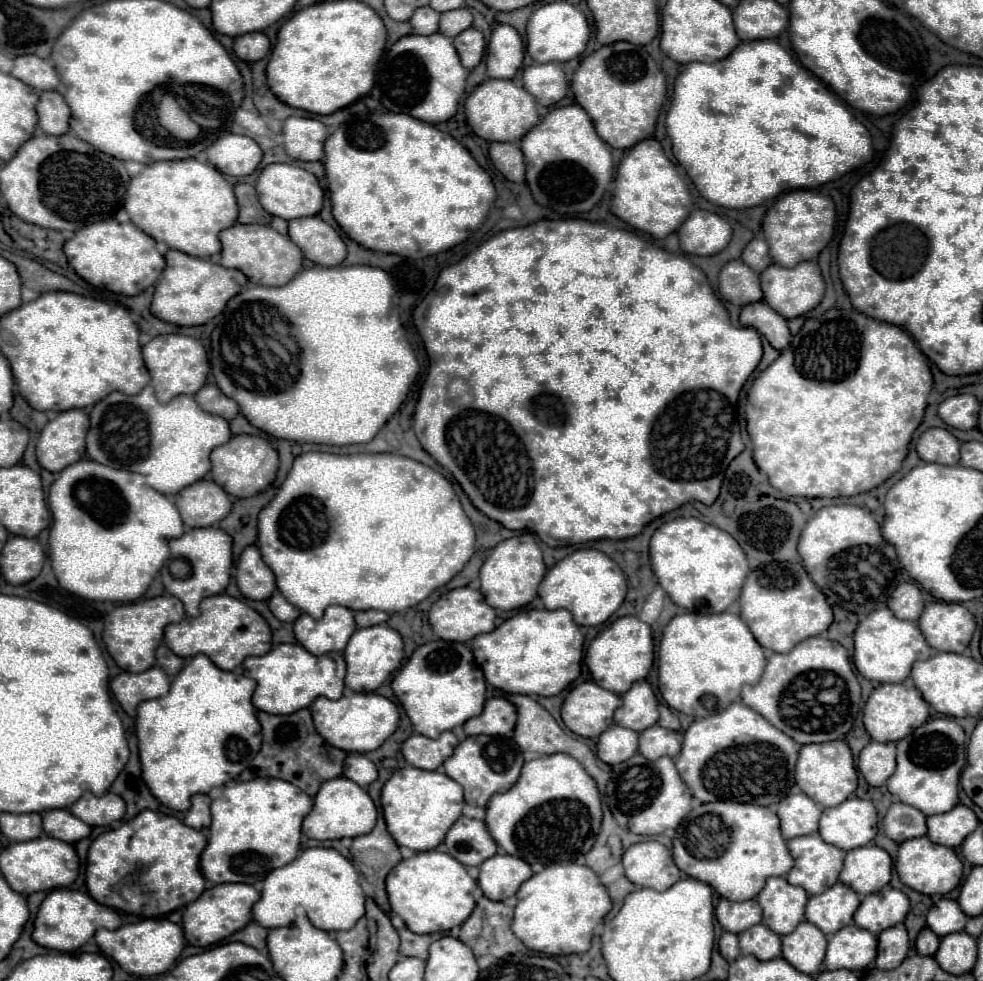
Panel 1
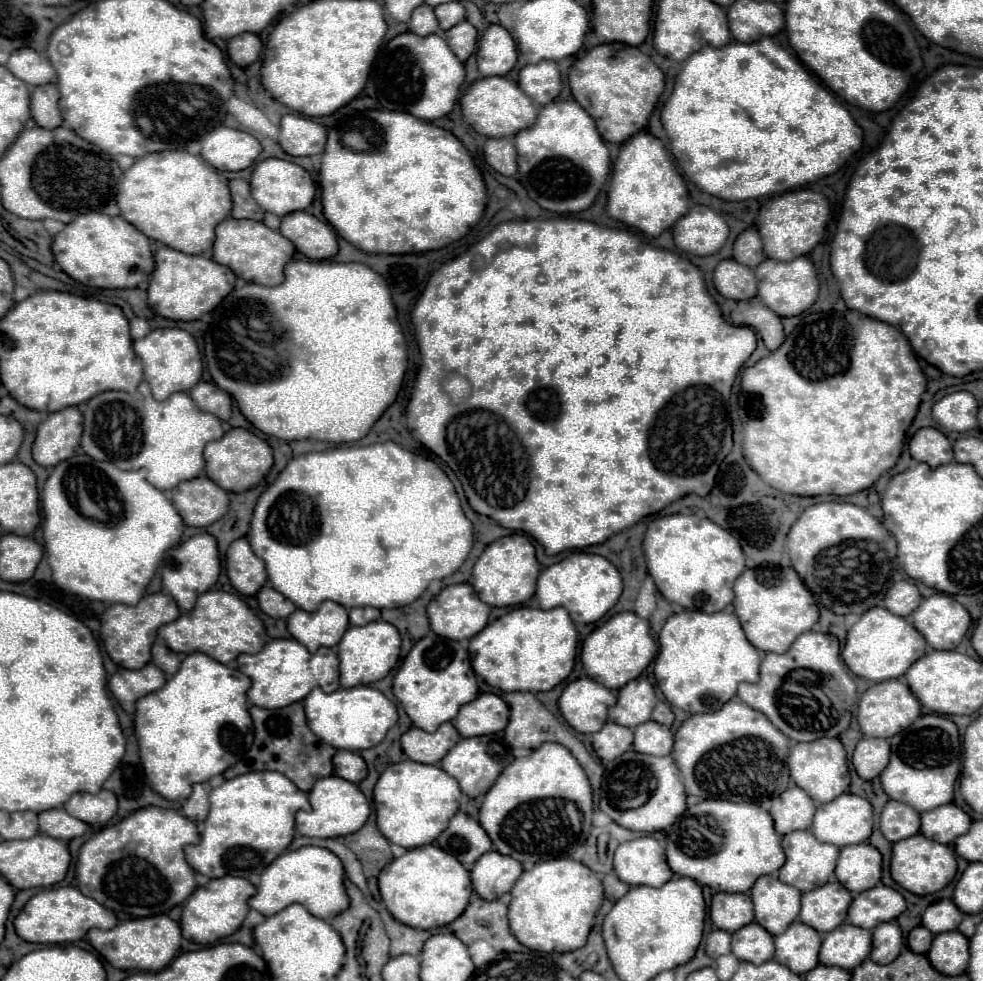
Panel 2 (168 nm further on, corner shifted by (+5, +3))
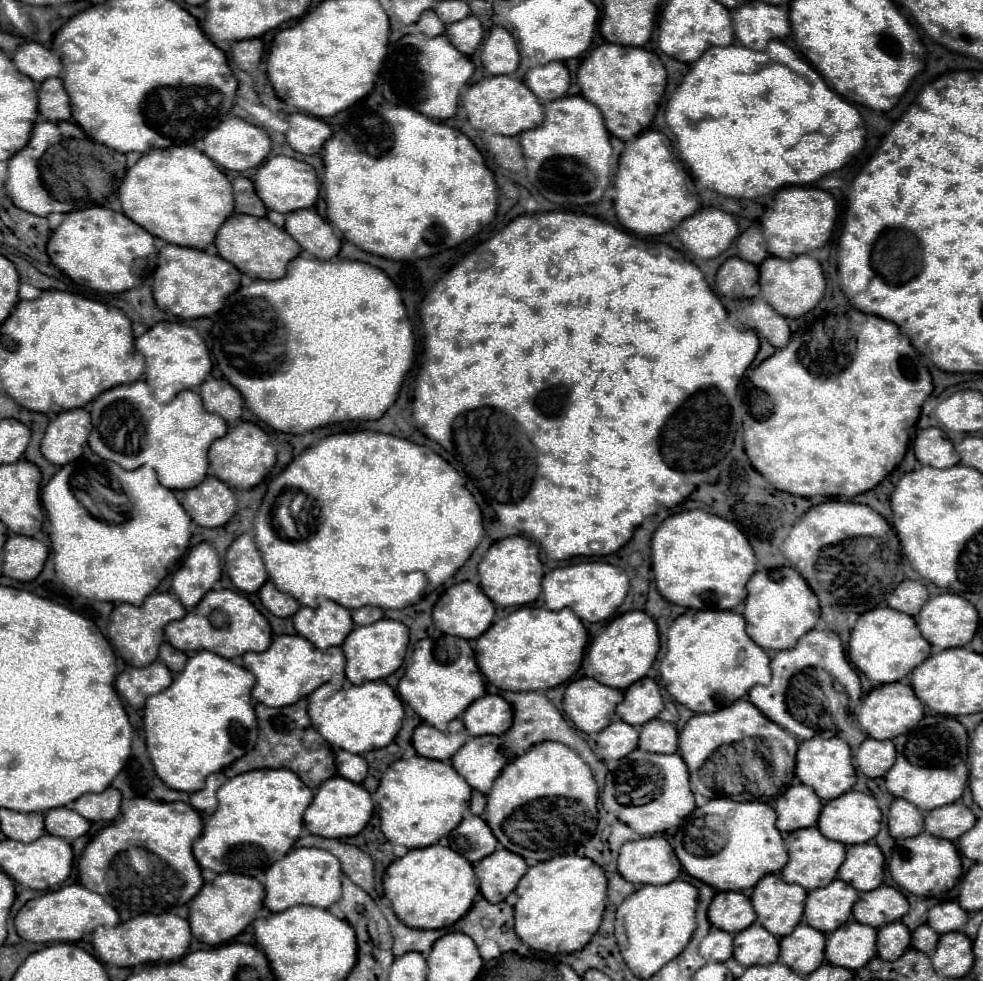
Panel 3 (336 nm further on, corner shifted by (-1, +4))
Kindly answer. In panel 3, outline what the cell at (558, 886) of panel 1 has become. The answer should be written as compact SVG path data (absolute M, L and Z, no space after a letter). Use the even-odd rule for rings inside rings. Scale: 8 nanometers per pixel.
M559 855L529 867L515 891L519 895L515 903L515 933L533 949L569 953L585 947L599 929L605 909L607 877L605 871L587 857Z

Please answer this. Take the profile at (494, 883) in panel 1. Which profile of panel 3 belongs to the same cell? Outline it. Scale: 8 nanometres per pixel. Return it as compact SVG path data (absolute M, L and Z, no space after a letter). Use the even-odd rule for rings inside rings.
M497 849L489 857L475 863L479 889L491 903L503 901L519 885L525 871L525 859L509 853L507 849Z

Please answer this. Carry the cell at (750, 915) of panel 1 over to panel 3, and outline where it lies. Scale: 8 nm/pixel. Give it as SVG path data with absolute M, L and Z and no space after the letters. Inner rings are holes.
M719 891L709 907L709 919L715 927L737 933L753 925L757 913L749 895L743 891Z

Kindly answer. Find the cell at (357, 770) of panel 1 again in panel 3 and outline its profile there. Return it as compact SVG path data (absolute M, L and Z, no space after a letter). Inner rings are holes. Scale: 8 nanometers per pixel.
M339 749L337 751L337 769L339 769L341 777L361 783L367 777L369 765L359 753L349 753L345 749Z

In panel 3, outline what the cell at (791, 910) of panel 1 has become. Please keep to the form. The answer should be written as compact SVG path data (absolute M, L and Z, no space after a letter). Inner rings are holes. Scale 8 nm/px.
M779 873L765 875L751 895L757 921L777 937L791 933L803 917L805 895L805 887L785 883Z

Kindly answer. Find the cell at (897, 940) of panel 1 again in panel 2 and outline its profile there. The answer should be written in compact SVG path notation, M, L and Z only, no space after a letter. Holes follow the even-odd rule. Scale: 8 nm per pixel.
M883 922L883 926L877 926L873 930L873 950L871 960L877 964L889 964L893 962L899 952L903 950L903 934L897 926L897 922Z

